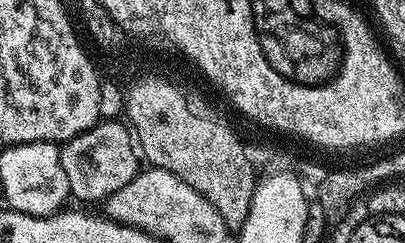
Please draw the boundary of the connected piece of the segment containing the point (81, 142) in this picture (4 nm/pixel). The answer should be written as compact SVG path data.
M107 119L86 129L86 133L78 133L78 137L69 139L60 147L68 193L73 200L77 199L80 202L77 204L103 204L104 200L118 193L122 185L130 185L130 181L134 181L134 177L142 170L142 159L138 154L138 147L129 124L124 121L119 123L116 119Z

